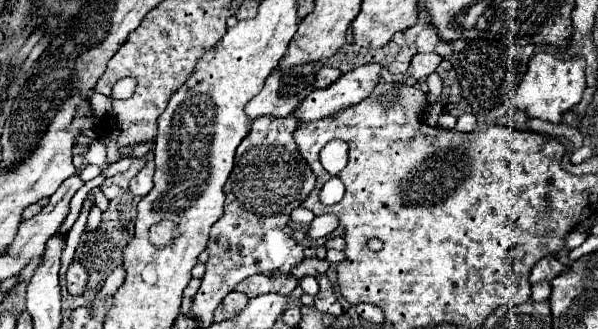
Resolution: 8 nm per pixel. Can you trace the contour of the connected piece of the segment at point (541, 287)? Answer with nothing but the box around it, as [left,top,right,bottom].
[530,281,550,301]

